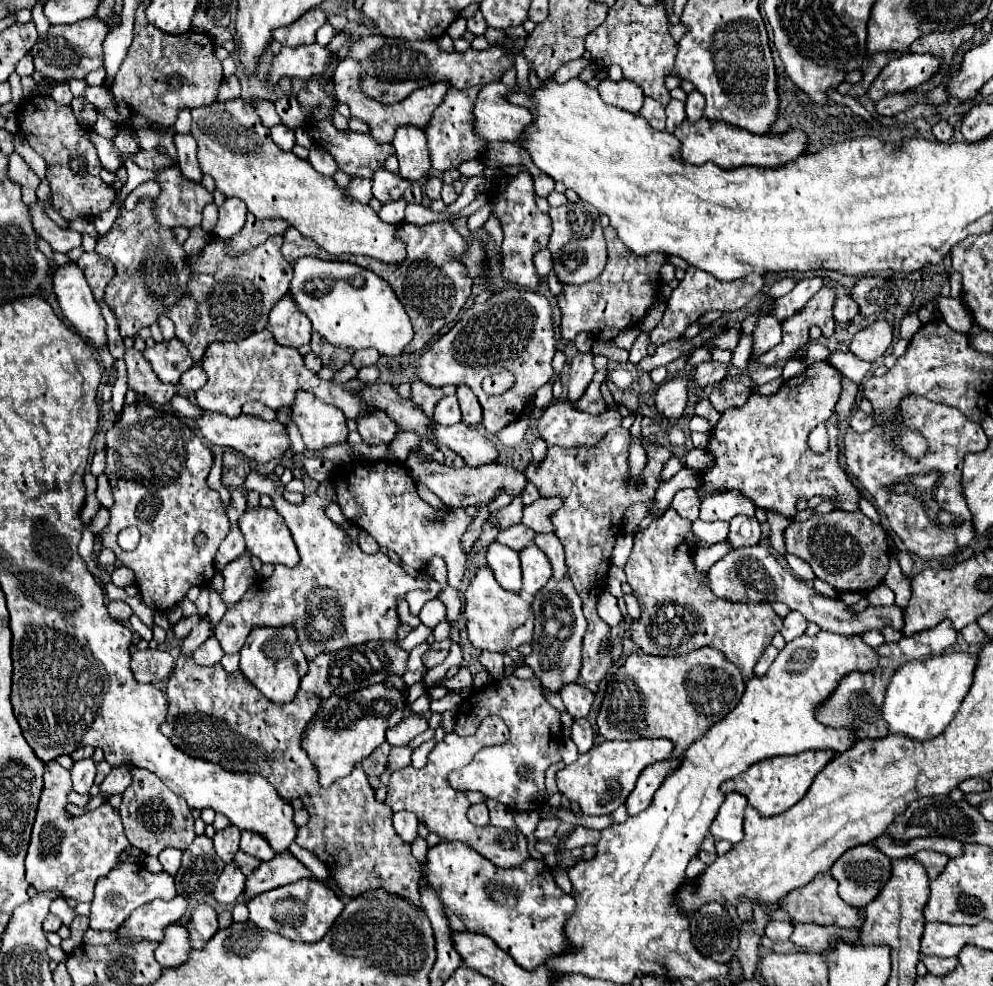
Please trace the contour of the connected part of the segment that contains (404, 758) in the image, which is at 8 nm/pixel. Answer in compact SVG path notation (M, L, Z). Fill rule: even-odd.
M403 746L403 748L391 748L389 756L387 756L387 768L385 768L385 776L387 778L393 770L399 770L401 766L409 766L411 764L411 748Z

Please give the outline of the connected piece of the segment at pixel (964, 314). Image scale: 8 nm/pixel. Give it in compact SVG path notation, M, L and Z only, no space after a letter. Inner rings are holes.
M937 294L937 296L931 296L931 300L937 304L939 312L943 314L943 320L949 322L949 326L953 330L955 328L957 328L957 332L969 332L971 330L973 320L971 320L971 314L961 298L945 298L945 296Z

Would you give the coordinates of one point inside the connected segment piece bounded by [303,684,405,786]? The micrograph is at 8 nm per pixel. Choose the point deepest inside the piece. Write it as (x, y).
(343, 733)

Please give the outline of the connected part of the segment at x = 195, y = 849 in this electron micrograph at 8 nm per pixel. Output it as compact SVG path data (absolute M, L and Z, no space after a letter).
M207 834L195 836L195 840L183 852L181 868L175 874L179 894L189 900L201 900L203 896L209 896L217 878L221 876L221 870L223 862L215 856L213 840Z

